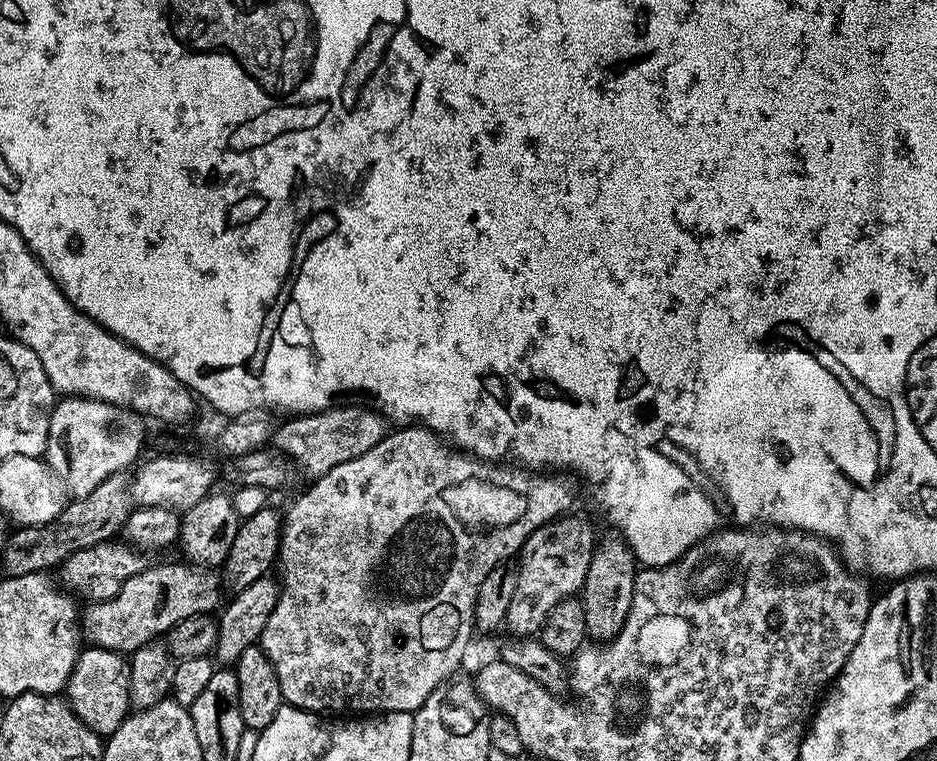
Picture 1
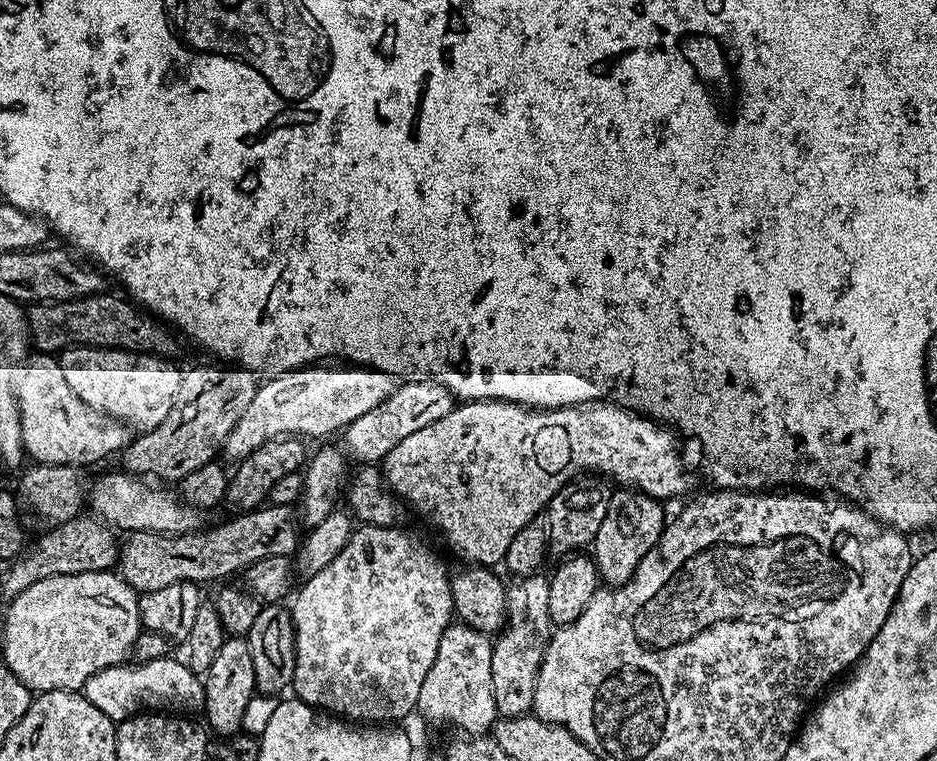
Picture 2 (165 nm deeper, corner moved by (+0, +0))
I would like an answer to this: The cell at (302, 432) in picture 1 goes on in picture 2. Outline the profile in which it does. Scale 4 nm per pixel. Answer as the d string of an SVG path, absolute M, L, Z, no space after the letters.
M427 382L401 383L396 391L390 394L390 398L386 398L386 402L374 406L374 410L370 410L369 413L362 414L362 418L354 418L351 426L344 429L342 439L344 439L345 445L343 444L343 447L351 459L352 456L356 459L355 463L357 465L379 465L386 458L386 454L390 450L394 450L394 446L398 446L398 442L402 442L402 438L406 438L406 434L414 434L416 431L422 430L422 426L430 426L430 422L438 422L438 418L445 416L453 407L453 404L452 393L447 392L445 388L441 388L438 384Z

